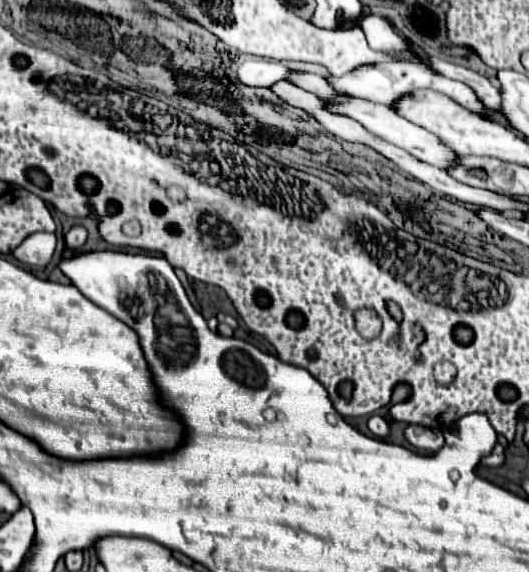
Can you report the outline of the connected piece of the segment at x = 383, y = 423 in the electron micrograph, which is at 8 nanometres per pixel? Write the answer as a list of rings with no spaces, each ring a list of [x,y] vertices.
[[[375,414],[375,416],[369,418],[367,424],[369,424],[369,430],[375,434],[375,437],[387,438],[389,436],[389,424],[387,424],[387,420],[383,416]]]

